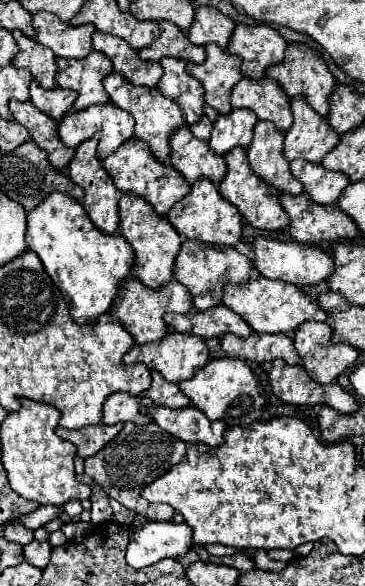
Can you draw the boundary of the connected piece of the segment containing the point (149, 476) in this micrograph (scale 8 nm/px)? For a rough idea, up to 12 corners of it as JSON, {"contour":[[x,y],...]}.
{"contour":[[126,422],[84,472],[122,506],[170,522],[140,496],[184,460],[186,442]]}

